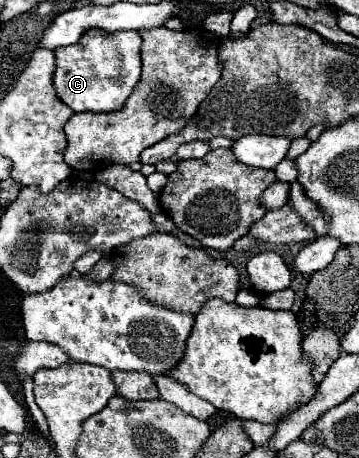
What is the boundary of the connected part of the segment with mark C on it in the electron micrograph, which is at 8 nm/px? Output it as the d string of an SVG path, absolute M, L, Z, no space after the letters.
M87 30L87 34L83 34L77 44L55 50L57 70L53 82L57 88L57 96L75 112L119 110L139 82L139 48L141 36L135 30Z

